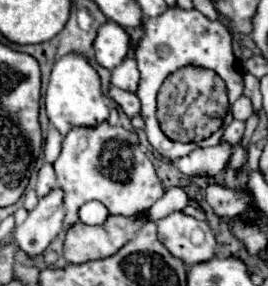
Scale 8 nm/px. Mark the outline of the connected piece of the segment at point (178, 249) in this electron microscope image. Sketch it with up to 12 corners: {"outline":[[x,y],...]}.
{"outline":[[182,212],[158,220],[158,240],[186,266],[216,256],[214,234],[192,242],[200,222]]}

